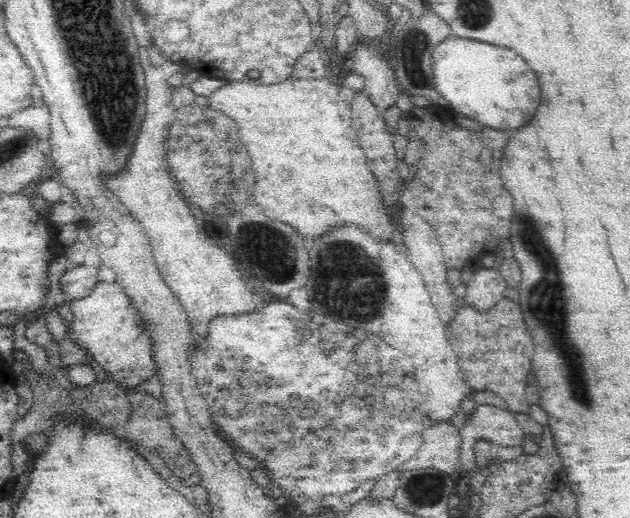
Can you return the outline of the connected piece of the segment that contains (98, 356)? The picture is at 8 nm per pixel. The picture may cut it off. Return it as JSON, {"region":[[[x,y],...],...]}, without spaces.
{"region":[[[98,281],[92,294],[86,298],[70,301],[72,321],[67,336],[82,350],[88,350],[100,368],[108,372],[110,381],[122,388],[132,388],[147,382],[156,375],[152,360],[152,337],[150,329],[140,324],[138,309],[130,303],[120,284]]]}

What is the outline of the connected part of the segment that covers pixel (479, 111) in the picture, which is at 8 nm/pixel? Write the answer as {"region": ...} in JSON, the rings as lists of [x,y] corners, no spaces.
{"region":[[[450,35],[432,51],[434,86],[450,106],[485,126],[502,131],[518,128],[530,120],[540,98],[538,82],[526,62],[506,48],[490,46],[468,38]]]}

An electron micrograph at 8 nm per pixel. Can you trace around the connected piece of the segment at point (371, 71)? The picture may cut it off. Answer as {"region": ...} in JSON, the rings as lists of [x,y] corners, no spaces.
{"region":[[[358,44],[353,56],[356,73],[364,78],[363,94],[384,115],[389,107],[396,106],[401,87],[397,75],[384,57],[368,49],[368,45]]]}

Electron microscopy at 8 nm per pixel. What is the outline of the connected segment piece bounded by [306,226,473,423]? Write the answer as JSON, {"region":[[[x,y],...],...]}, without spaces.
{"region":[[[356,226],[334,228],[316,238],[310,250],[312,274],[306,286],[312,308],[318,310],[320,314],[330,314],[330,318],[338,322],[346,322],[348,326],[358,326],[372,334],[378,334],[384,342],[388,342],[394,348],[400,348],[404,354],[410,356],[414,361],[415,382],[418,382],[421,396],[419,409],[424,418],[428,417],[436,423],[443,420],[450,421],[461,407],[463,399],[471,395],[473,390],[470,390],[464,381],[458,366],[458,357],[447,339],[447,328],[432,304],[422,275],[409,261],[406,253],[396,249],[394,241],[385,240],[388,244],[382,242],[382,254],[380,254],[378,240]]]}

